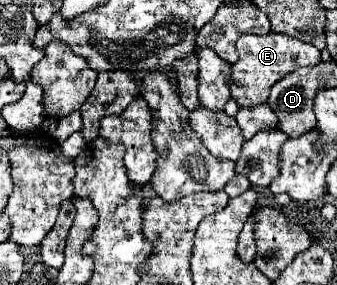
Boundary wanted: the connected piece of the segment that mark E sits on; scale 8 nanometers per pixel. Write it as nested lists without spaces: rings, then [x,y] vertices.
[[[269,32],[267,36],[241,36],[237,40],[237,52],[239,60],[233,64],[229,88],[237,104],[247,108],[267,102],[271,86],[283,76],[303,66],[315,66],[321,60],[321,52],[315,46],[291,38],[287,34],[275,34],[275,32]]]

